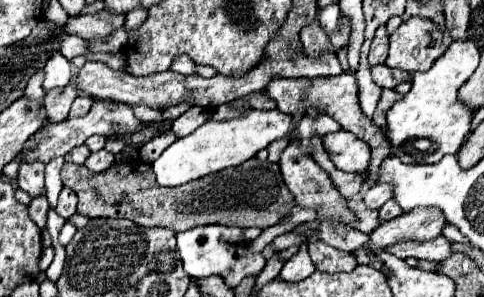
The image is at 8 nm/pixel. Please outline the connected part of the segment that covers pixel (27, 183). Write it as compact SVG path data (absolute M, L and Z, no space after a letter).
M36 163L36 165L20 165L18 185L32 199L40 197L40 195L46 195L46 187L44 187L44 165L40 165L40 163Z

